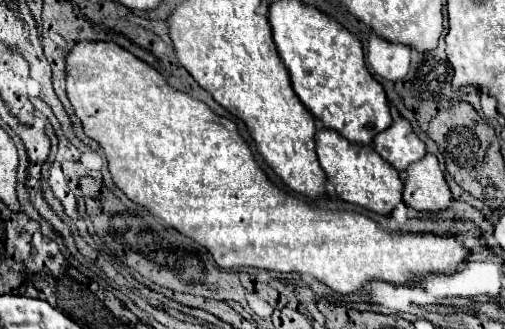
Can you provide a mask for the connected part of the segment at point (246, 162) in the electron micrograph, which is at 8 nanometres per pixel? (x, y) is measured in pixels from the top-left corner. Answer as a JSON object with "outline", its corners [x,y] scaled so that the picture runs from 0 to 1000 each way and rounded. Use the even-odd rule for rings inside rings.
{"outline":[[[162,125],[158,137],[150,137],[135,173],[131,173],[131,277],[135,277],[135,301],[147,319],[150,356],[158,362],[158,374],[166,380],[166,398],[174,416],[182,416],[186,429],[198,435],[198,447],[210,459],[214,477],[214,502],[218,502],[218,526],[226,556],[250,587],[250,599],[289,635],[301,641],[301,653],[317,660],[321,672],[329,672],[337,690],[345,690],[352,708],[376,720],[380,733],[388,733],[392,745],[408,751],[416,763],[416,775],[424,781],[424,793],[440,812],[440,818],[471,818],[471,812],[511,812],[511,818],[531,818],[531,824],[550,824],[550,830],[606,830],[618,836],[626,848],[634,848],[638,860],[646,860],[653,878],[661,878],[665,891],[705,891],[713,884],[721,866],[737,860],[737,854],[760,854],[760,860],[776,860],[776,866],[824,866],[832,860],[836,842],[844,836],[899,836],[911,830],[923,799],[927,781],[935,775],[931,757],[923,757],[915,745],[915,733],[895,714],[867,714],[867,708],[776,708],[768,696],[756,696],[745,672],[737,672],[733,660],[717,653],[717,647],[701,647],[701,641],[653,641],[653,635],[634,635],[622,623],[610,623],[606,611],[574,593],[570,581],[554,574],[550,562],[543,562],[531,532],[519,520],[519,508],[507,495],[491,429],[475,410],[471,380],[459,362],[448,356],[432,356],[428,343],[416,337],[416,325],[360,277],[349,277],[345,264],[337,264],[329,252],[329,240],[293,191],[277,185],[273,173],[265,173],[257,155],[226,137],[226,131],[206,131],[206,125]]]}

